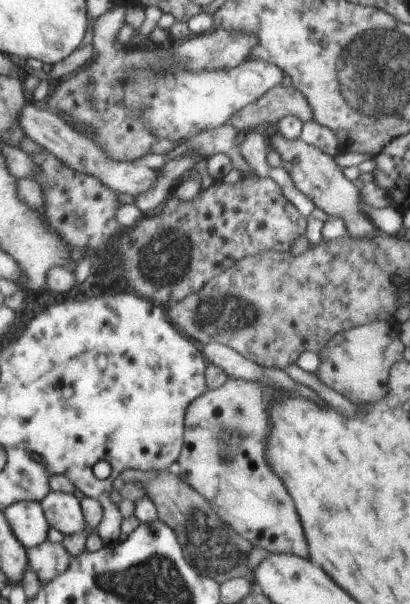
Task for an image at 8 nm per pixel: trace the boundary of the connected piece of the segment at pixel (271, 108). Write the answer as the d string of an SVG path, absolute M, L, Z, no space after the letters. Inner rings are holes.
M282 85L270 88L261 99L231 114L225 123L231 128L238 129L241 134L245 132L267 134L275 130L276 124L285 116L295 116L301 122L307 122L313 117L309 102L292 85L286 88Z

